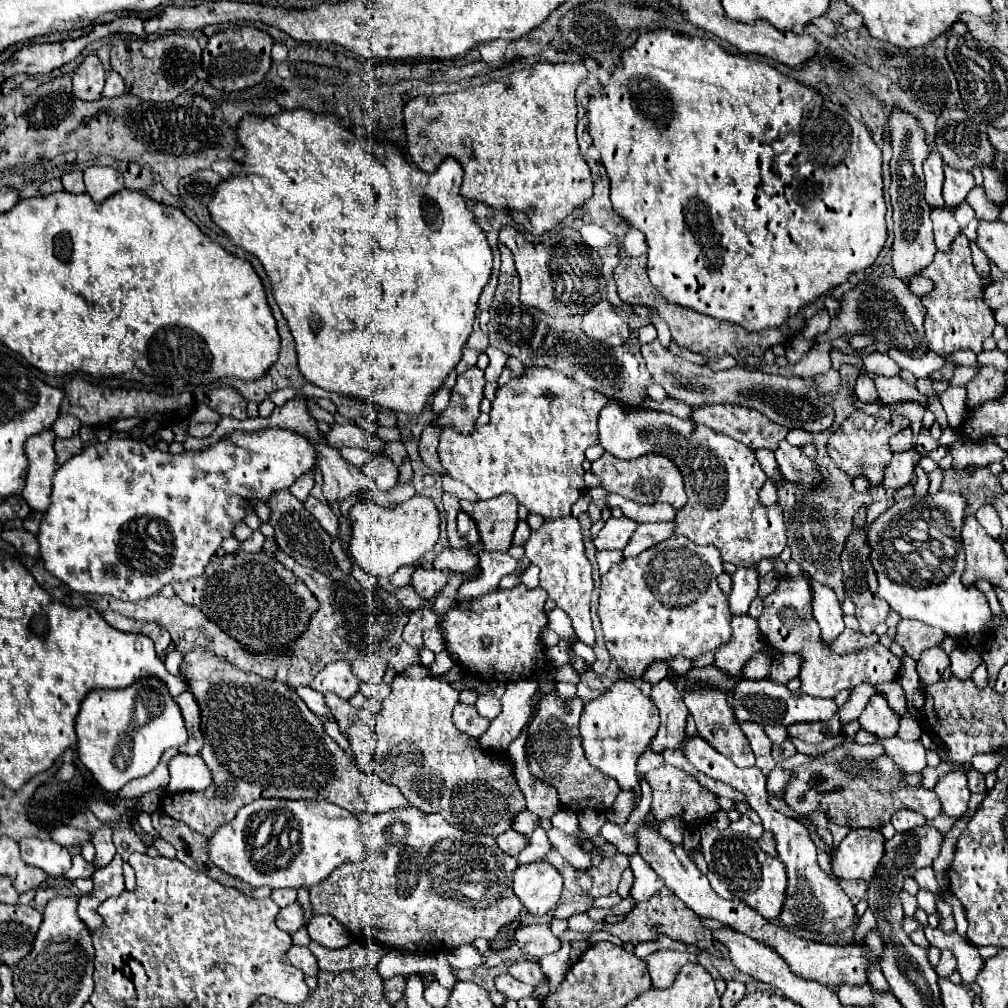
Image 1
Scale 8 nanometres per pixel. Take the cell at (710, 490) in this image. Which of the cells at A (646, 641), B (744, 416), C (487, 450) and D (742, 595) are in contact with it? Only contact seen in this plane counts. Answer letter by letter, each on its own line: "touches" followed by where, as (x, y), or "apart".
A: touches (702, 545)
B: touches (723, 434)
C: touches (597, 423)
D: touches (745, 566)

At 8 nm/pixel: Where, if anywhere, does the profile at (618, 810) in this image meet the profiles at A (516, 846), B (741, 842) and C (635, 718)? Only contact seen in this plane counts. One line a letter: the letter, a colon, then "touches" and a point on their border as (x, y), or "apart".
A: apart
B: apart
C: touches (634, 795)

